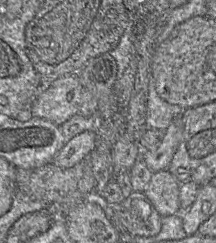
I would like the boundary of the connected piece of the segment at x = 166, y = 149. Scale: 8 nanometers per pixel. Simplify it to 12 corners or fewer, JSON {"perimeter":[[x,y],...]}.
{"perimeter":[[181,115],[156,149],[142,152],[152,172],[165,170],[183,134]]}

